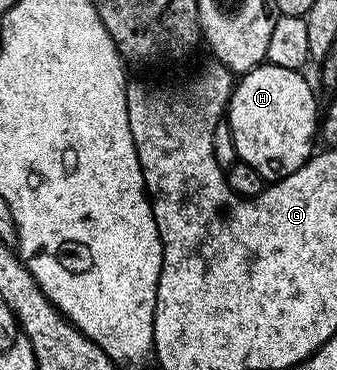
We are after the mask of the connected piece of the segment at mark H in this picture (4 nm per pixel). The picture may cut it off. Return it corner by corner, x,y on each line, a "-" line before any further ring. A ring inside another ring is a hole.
263,62
251,72
245,73
235,83
234,92
230,95
228,123
238,160
253,166
267,182
283,180
288,174
300,170
300,166
304,166
304,162
310,159
316,148
314,136
316,140
320,128
320,104
318,108
318,100
314,97
315,85
310,85
302,74
297,68

